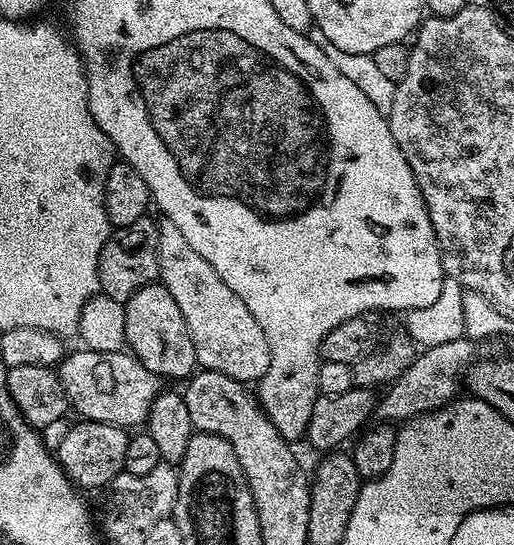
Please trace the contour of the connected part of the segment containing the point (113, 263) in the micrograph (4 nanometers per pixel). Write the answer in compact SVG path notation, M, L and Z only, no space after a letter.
M146 217L131 225L113 227L99 253L99 291L120 303L126 303L135 292L149 283L158 282L160 226Z

